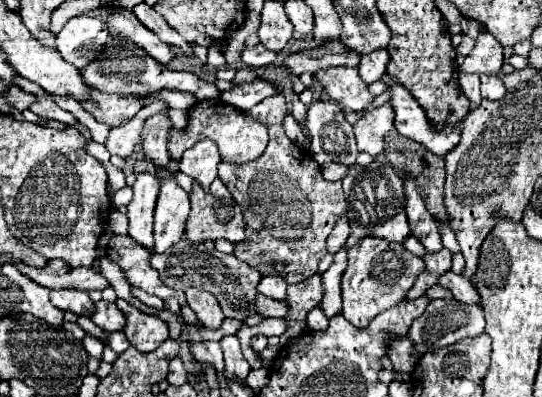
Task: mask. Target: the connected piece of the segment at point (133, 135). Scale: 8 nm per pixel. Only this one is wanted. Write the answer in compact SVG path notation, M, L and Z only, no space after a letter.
M150 104L146 108L142 108L130 122L126 122L122 128L112 128L110 136L106 140L106 148L110 154L120 156L120 158L128 158L134 150L134 146L140 142L140 130L144 124L146 116L152 116L154 112L162 110L162 106L158 104Z

